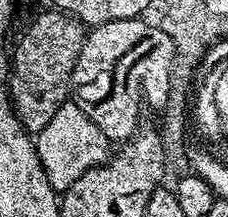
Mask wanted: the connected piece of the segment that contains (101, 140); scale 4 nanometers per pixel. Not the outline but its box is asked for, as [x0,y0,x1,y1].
[36,100,112,192]

